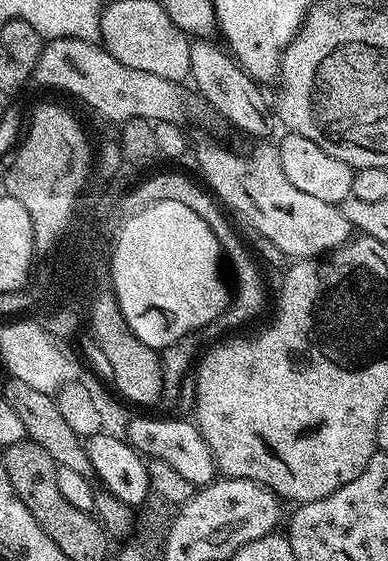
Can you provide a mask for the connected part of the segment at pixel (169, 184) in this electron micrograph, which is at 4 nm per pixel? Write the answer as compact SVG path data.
M155 173L152 177L145 178L140 185L130 186L126 190L127 200L123 201L123 210L126 210L126 213L135 213L153 203L165 203L165 199L173 199L173 203L182 203L184 207L189 207L189 211L201 215L201 219L209 223L209 231L213 231L226 264L227 261L231 264L235 285L233 281L233 296L229 301L229 313L235 316L237 324L243 325L246 321L253 320L262 311L263 304L267 301L267 293L263 290L263 277L259 274L254 259L247 254L242 239L235 234L234 227L223 218L224 210L217 204L216 198L198 180L195 181L190 181L183 173Z

